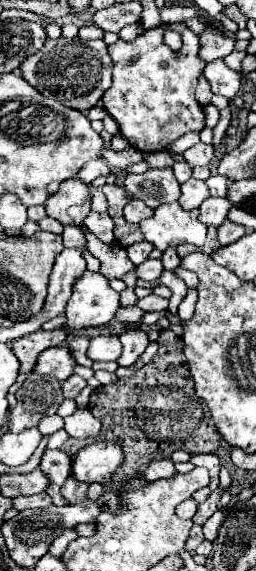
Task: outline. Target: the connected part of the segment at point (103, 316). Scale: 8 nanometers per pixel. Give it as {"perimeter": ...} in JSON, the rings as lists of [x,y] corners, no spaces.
{"perimeter":[[[87,270],[83,278],[75,282],[67,302],[67,326],[69,330],[103,326],[113,320],[119,306],[119,294],[109,286],[107,278]]]}

